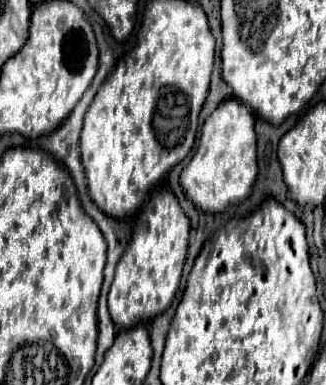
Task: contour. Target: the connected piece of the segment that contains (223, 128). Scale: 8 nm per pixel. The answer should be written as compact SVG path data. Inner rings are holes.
M235 97L225 99L225 103L205 119L197 153L181 173L181 185L197 209L221 213L227 205L249 197L257 177L253 125L255 119L251 109Z

